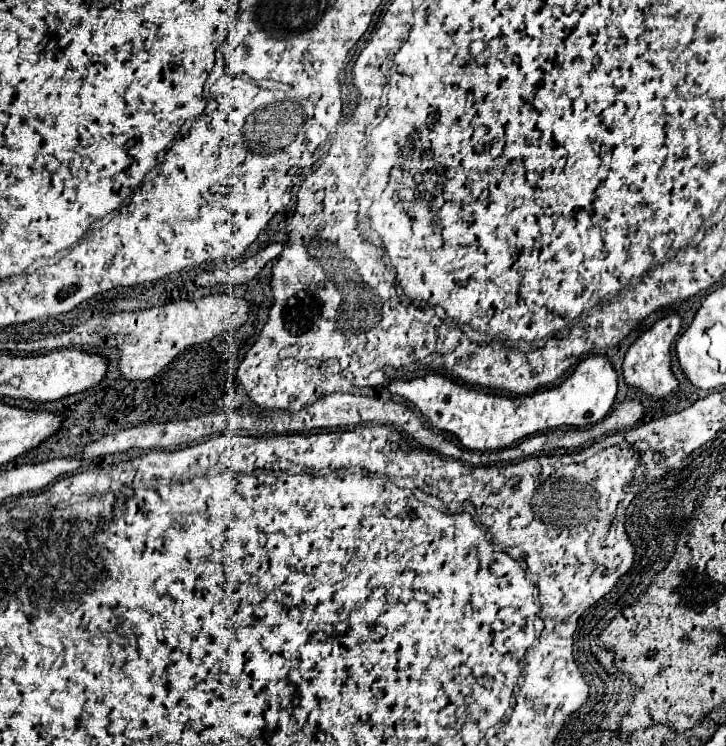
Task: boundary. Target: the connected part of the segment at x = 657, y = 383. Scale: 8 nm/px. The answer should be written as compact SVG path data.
M672 313L672 315L658 319L650 329L646 329L642 335L638 335L638 339L626 351L624 365L622 365L624 379L628 385L642 387L644 393L658 395L658 397L668 397L678 387L678 381L670 369L670 345L674 341L674 337L678 335L680 327L682 327L682 317Z

